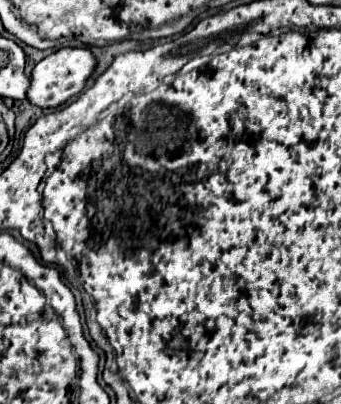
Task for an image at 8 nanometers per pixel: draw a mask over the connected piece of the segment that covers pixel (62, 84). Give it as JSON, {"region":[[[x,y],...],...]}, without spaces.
{"region":[[[65,47],[55,51],[53,55],[45,57],[41,63],[35,65],[31,73],[31,85],[27,89],[27,99],[41,107],[41,109],[53,109],[63,105],[69,97],[77,95],[83,91],[85,81],[95,69],[95,57],[91,55],[89,49],[79,49],[79,47]]]}

